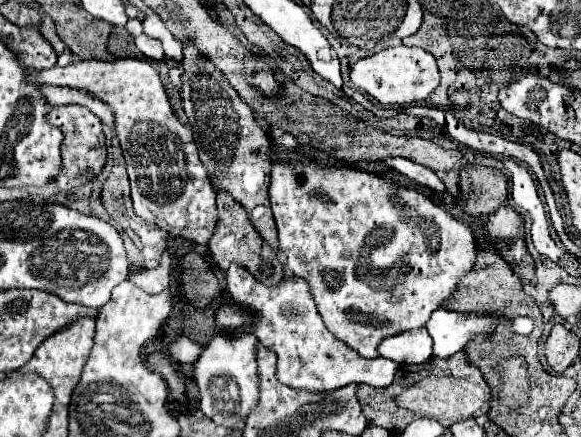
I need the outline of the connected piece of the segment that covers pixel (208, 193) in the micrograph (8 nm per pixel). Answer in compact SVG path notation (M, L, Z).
M139 58L117 62L81 60L65 68L53 66L49 70L29 72L27 80L83 88L107 102L115 114L115 132L127 162L135 212L145 222L157 224L171 236L181 236L197 244L209 242L217 226L217 194L207 168L199 160L191 128L175 118L165 86L149 62Z

